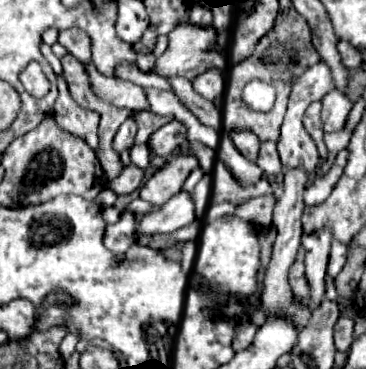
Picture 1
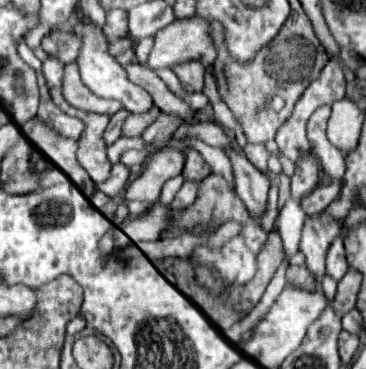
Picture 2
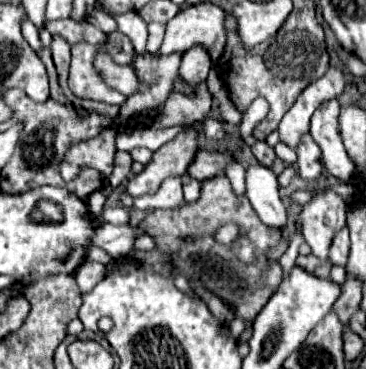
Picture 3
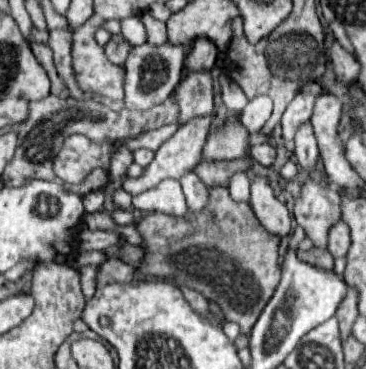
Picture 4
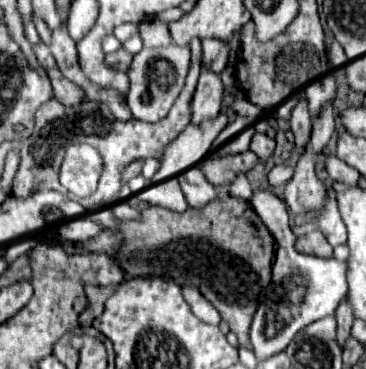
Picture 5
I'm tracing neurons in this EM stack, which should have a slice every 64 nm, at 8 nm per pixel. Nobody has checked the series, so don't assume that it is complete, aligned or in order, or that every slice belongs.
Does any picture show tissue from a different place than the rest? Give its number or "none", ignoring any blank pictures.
none

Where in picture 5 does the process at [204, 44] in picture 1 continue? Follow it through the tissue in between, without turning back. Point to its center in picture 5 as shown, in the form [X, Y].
[219, 16]

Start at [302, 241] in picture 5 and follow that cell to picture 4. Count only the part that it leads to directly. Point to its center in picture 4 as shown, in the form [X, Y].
[316, 258]

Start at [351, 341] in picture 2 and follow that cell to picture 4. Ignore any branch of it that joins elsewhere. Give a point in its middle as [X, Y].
[354, 349]

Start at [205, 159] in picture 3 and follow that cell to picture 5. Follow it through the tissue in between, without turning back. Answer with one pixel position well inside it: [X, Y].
[219, 172]

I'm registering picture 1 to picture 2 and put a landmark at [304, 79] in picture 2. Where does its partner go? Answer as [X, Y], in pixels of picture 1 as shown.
[296, 74]

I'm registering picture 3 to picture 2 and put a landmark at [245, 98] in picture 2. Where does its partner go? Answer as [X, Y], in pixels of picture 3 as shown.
[248, 95]

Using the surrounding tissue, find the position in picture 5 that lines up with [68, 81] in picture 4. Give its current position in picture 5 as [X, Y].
[72, 89]

